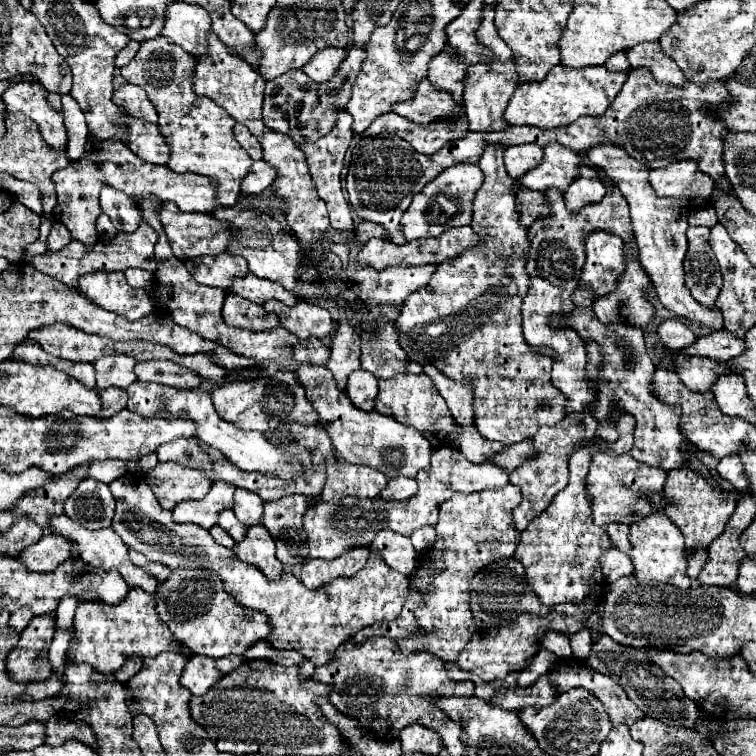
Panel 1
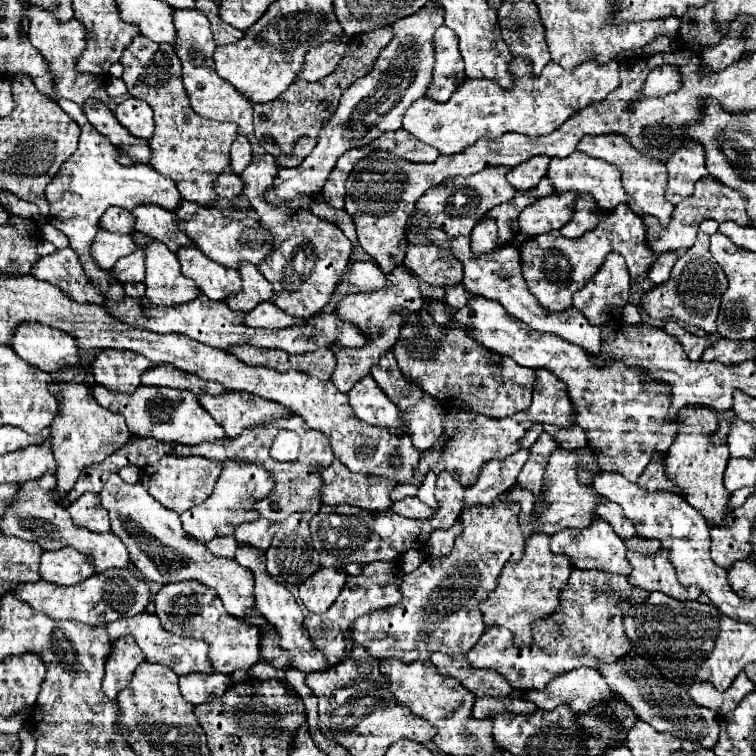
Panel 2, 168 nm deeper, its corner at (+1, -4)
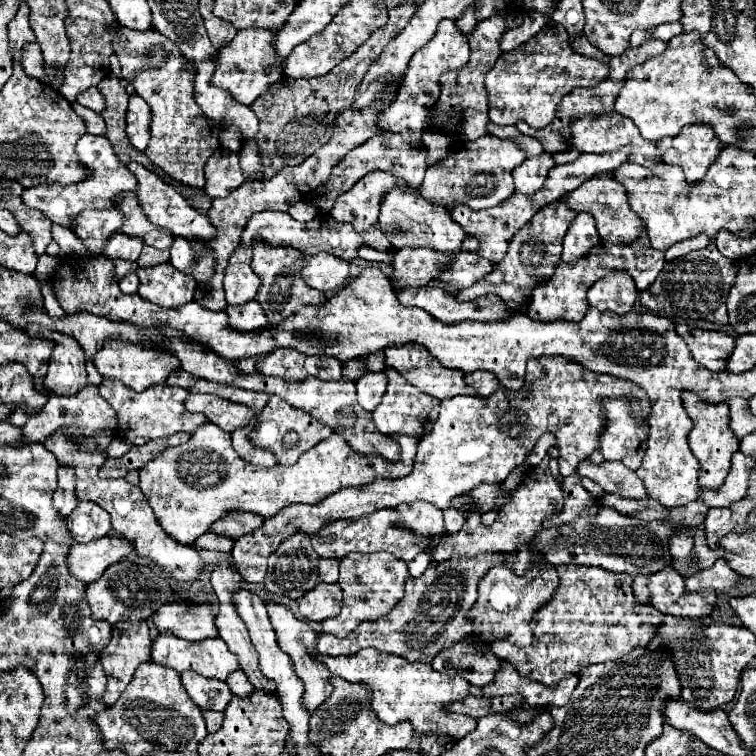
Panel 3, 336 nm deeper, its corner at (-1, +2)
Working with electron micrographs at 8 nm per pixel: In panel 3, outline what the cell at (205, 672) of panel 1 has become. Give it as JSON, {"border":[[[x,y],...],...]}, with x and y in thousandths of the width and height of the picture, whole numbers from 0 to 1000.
{"border":[[[255,888],[239,890],[239,903],[242,903],[245,914],[250,917],[250,922],[266,938],[298,940],[298,935],[303,933],[306,922],[308,922],[308,917],[303,914],[303,909],[295,901],[274,898],[274,896],[266,896],[266,893],[255,890]]]}

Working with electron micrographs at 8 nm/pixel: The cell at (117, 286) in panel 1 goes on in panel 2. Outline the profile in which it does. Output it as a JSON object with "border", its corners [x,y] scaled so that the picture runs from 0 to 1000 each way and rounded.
{"border":[[[115,160],[104,163],[104,168],[107,168],[107,181],[102,200],[83,216],[83,221],[75,226],[75,231],[67,237],[67,242],[60,250],[60,261],[67,271],[62,292],[91,313],[94,329],[104,337],[112,364],[120,369],[120,377],[128,385],[134,385],[136,396],[139,398],[165,396],[160,372],[149,372],[147,361],[134,356],[120,337],[120,324],[131,306],[134,284],[147,271],[165,276],[179,276],[184,271],[210,271],[224,279],[234,279],[239,269],[239,258],[231,242],[210,231],[200,218],[189,218],[189,216],[160,218],[157,200],[149,194],[149,189],[139,179],[126,173],[126,168],[120,168]]]}

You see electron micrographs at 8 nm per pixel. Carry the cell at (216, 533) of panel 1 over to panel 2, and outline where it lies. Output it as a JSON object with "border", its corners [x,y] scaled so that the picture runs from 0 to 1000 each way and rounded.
{"border":[[[284,710],[284,713],[279,713],[274,718],[274,726],[282,734],[287,734],[287,737],[303,737],[303,739],[308,739],[311,724],[313,724],[311,710]]]}

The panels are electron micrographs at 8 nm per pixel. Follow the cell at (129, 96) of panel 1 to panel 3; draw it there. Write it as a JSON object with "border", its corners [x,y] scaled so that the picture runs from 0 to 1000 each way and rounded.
{"border":[[[176,123],[171,128],[171,142],[168,142],[168,181],[173,192],[184,200],[192,200],[197,189],[200,181],[197,165],[200,165],[197,139],[192,139],[192,134],[181,128],[181,123]]]}

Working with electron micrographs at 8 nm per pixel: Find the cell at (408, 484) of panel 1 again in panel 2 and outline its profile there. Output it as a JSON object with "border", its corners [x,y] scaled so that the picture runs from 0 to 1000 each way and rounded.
{"border":[[[538,657],[538,660],[528,660],[528,665],[520,665],[517,671],[522,679],[536,681],[536,684],[570,684],[573,673],[567,668],[562,668],[560,663],[554,663],[552,657]]]}

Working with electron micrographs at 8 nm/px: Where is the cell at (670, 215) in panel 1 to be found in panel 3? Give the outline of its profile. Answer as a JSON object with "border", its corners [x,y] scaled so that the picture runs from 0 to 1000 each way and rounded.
{"border":[[[798,149],[795,155],[771,155],[758,160],[755,165],[758,173],[758,192],[771,200],[771,202],[803,202],[803,200],[813,200],[821,194],[832,194],[835,197],[835,216],[843,218],[853,218],[853,221],[866,221],[869,216],[874,216],[874,202],[869,197],[869,192],[864,187],[853,187],[845,176],[845,171],[837,165],[837,160],[832,160],[829,155],[821,155],[819,149]]]}

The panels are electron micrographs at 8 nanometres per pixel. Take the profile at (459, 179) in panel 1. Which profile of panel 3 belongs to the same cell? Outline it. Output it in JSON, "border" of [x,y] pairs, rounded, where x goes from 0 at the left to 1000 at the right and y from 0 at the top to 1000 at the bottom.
{"border":[[[642,179],[642,181],[634,181],[631,187],[615,188],[612,193],[616,194],[599,200],[586,218],[573,218],[565,224],[562,239],[554,255],[573,269],[589,271],[591,276],[597,276],[604,269],[615,269],[623,276],[642,276],[642,274],[655,274],[665,269],[671,261],[676,261],[681,253],[676,226],[697,210],[694,200],[684,192],[684,187]]]}

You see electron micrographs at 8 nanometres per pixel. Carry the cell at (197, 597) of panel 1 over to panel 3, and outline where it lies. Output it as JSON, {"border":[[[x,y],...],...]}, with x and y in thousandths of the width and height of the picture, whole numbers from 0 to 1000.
{"border":[[[221,798],[202,813],[202,827],[210,837],[224,835],[247,848],[266,848],[290,840],[279,803],[271,798]]]}

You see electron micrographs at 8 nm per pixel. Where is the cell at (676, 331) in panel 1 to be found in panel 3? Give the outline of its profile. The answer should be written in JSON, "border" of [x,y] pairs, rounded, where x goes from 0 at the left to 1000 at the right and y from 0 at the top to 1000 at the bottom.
{"border":[[[896,430],[896,440],[911,456],[919,478],[940,491],[959,491],[959,478],[970,467],[972,448],[959,438],[933,438],[911,435],[909,430]]]}

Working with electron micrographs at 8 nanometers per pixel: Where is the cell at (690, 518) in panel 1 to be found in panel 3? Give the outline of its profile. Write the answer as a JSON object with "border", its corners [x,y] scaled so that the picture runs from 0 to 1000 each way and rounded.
{"border":[[[906,517],[901,522],[901,528],[903,528],[903,538],[906,538],[909,549],[919,560],[917,570],[911,573],[911,591],[914,591],[917,602],[922,604],[922,610],[927,612],[925,642],[933,647],[951,647],[964,626],[967,602],[978,594],[978,583],[975,583],[975,578],[970,578],[970,570],[964,567],[964,536],[962,533],[935,533],[911,517]]]}

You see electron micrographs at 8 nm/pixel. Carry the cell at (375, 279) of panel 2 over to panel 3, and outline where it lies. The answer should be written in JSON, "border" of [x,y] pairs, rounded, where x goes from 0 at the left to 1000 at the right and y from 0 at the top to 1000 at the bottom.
{"border":[[[422,335],[403,343],[398,366],[403,366],[403,374],[419,385],[446,385],[462,369],[462,348],[443,337]]]}

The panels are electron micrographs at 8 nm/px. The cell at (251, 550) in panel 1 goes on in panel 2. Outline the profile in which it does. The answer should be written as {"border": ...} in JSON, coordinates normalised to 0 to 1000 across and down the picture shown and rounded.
{"border":[[[313,721],[311,729],[311,742],[316,747],[321,747],[324,753],[329,753],[337,761],[337,795],[340,795],[340,808],[358,824],[366,829],[369,840],[372,840],[372,856],[388,861],[385,864],[385,880],[411,890],[411,888],[427,888],[433,885],[430,869],[425,864],[417,861],[417,856],[411,853],[411,845],[401,829],[401,806],[393,800],[393,792],[388,790],[388,784],[374,776],[372,771],[366,771],[364,766],[358,766],[358,761],[353,761],[351,753],[351,729],[337,729],[337,724],[327,724],[327,721]]]}

